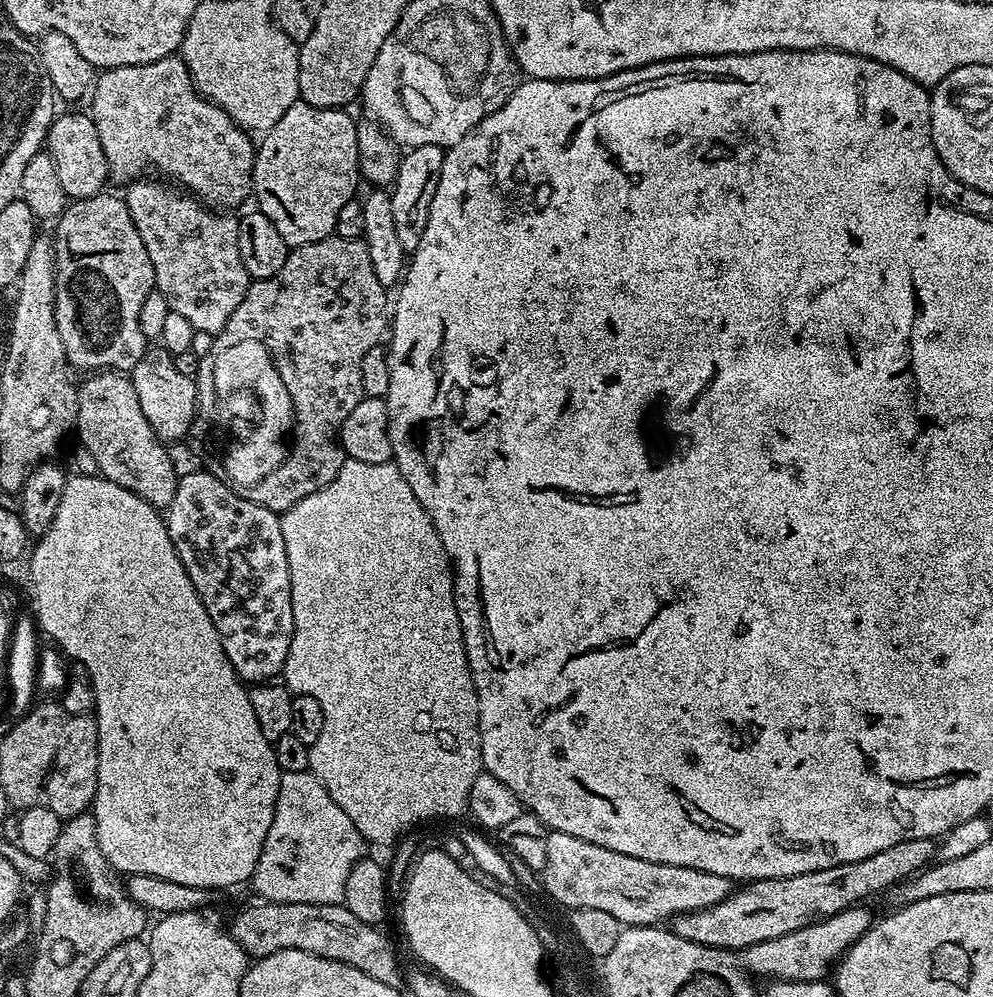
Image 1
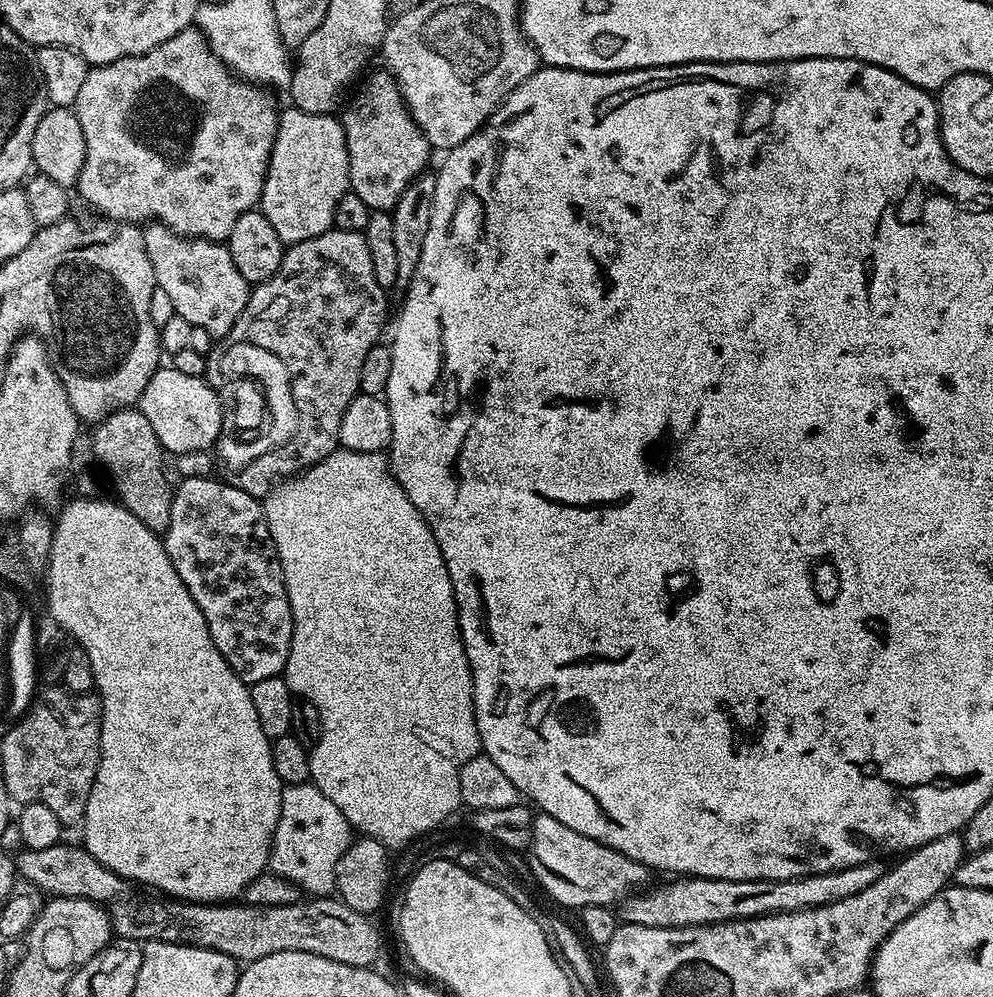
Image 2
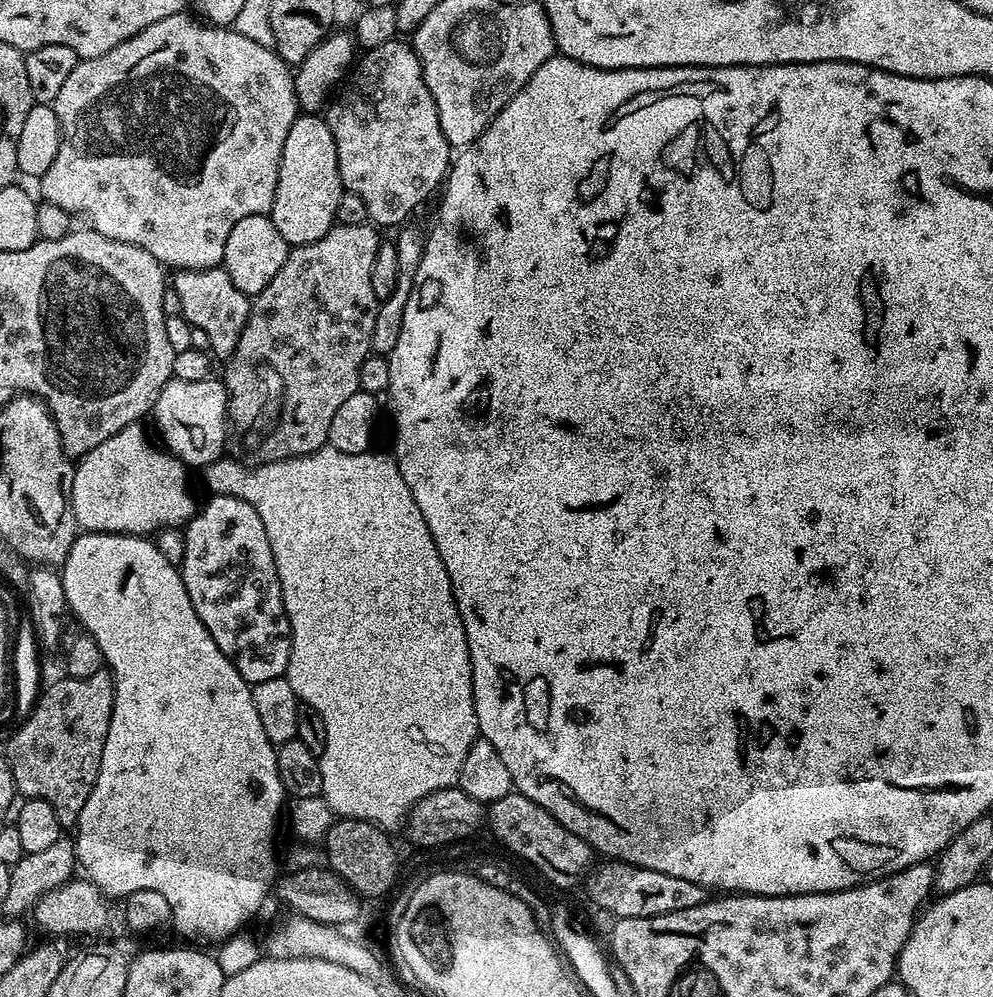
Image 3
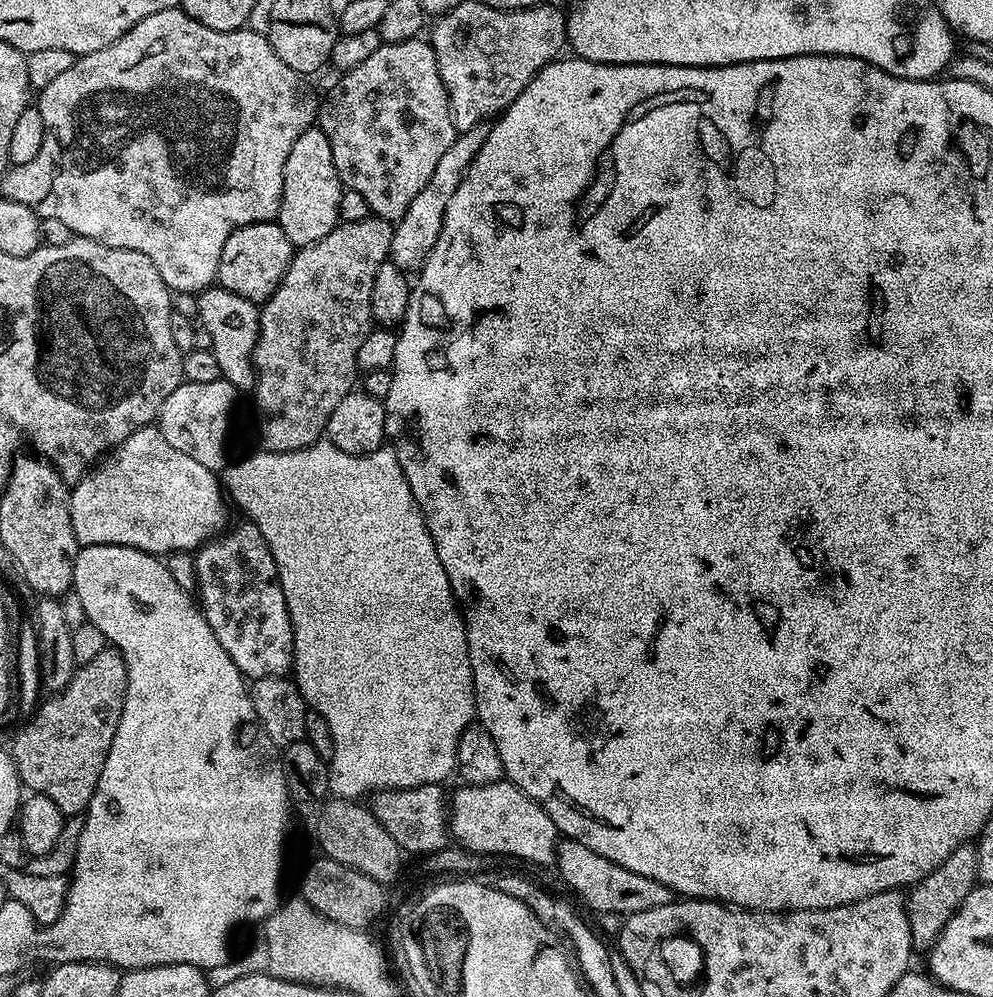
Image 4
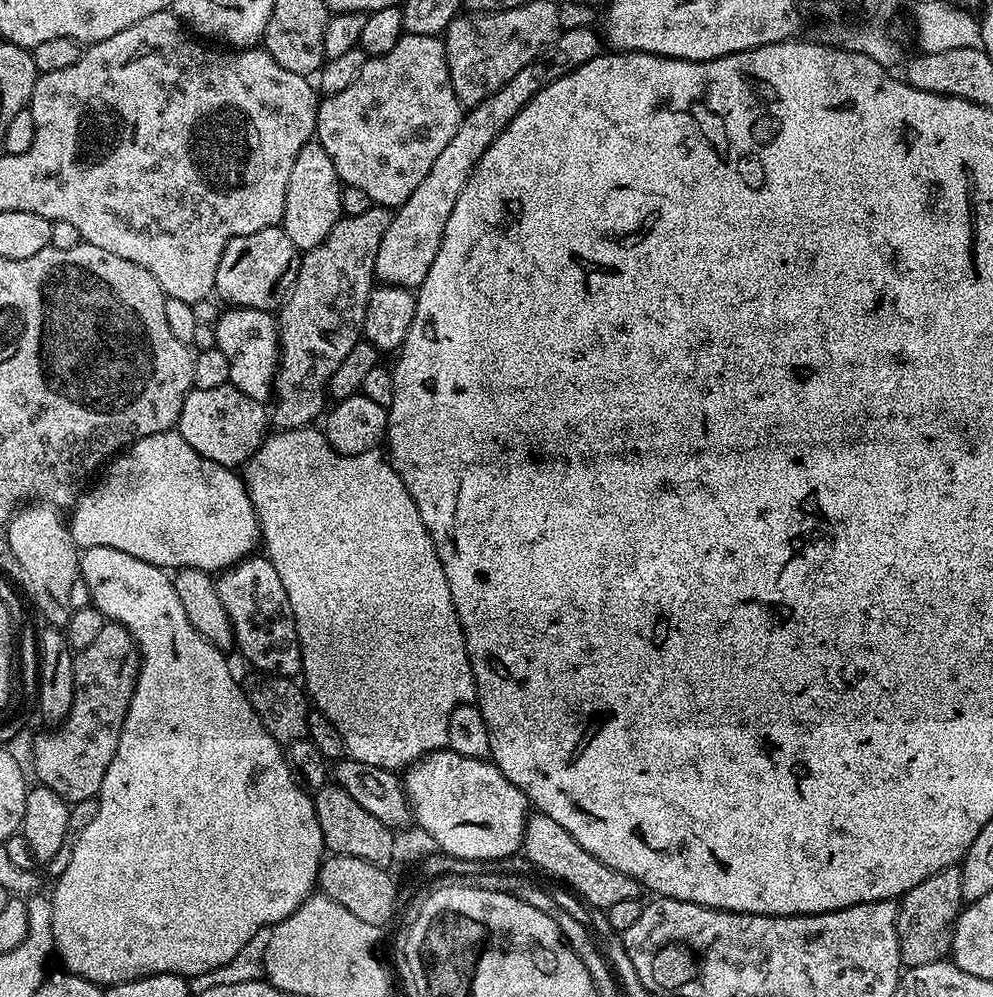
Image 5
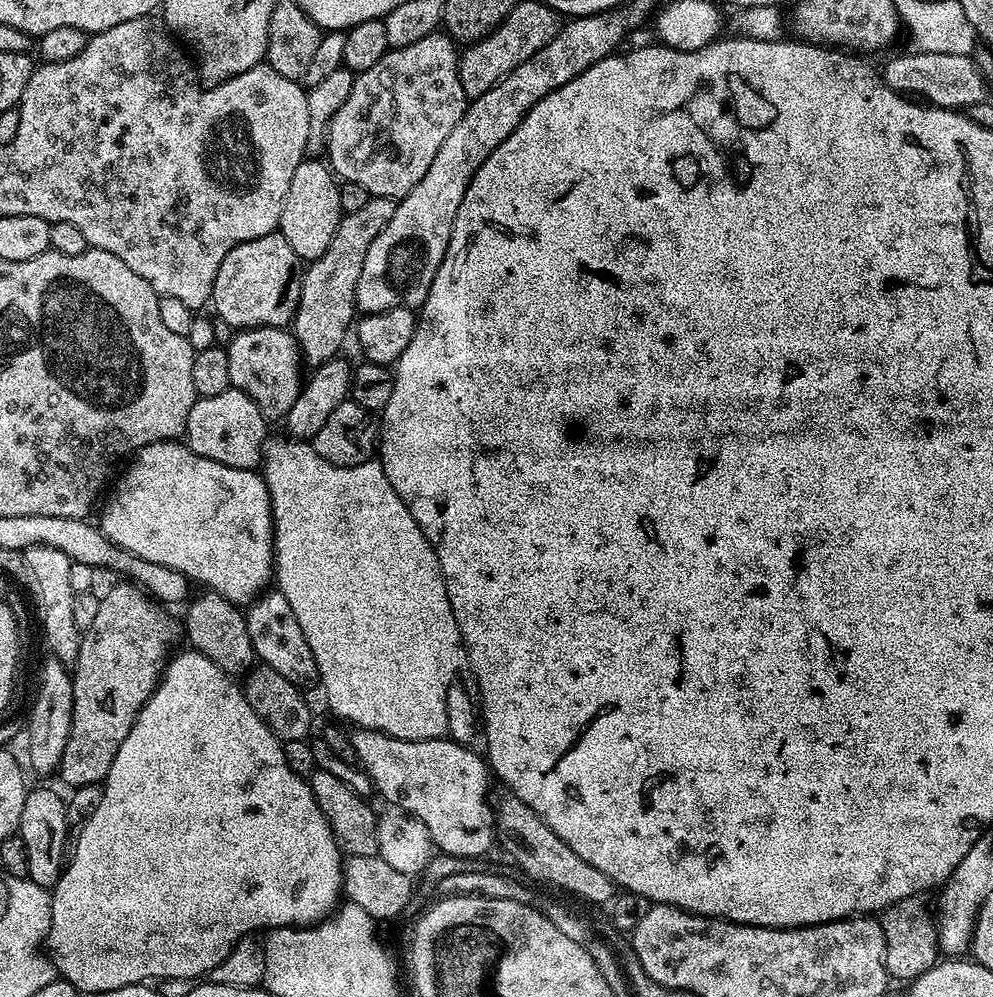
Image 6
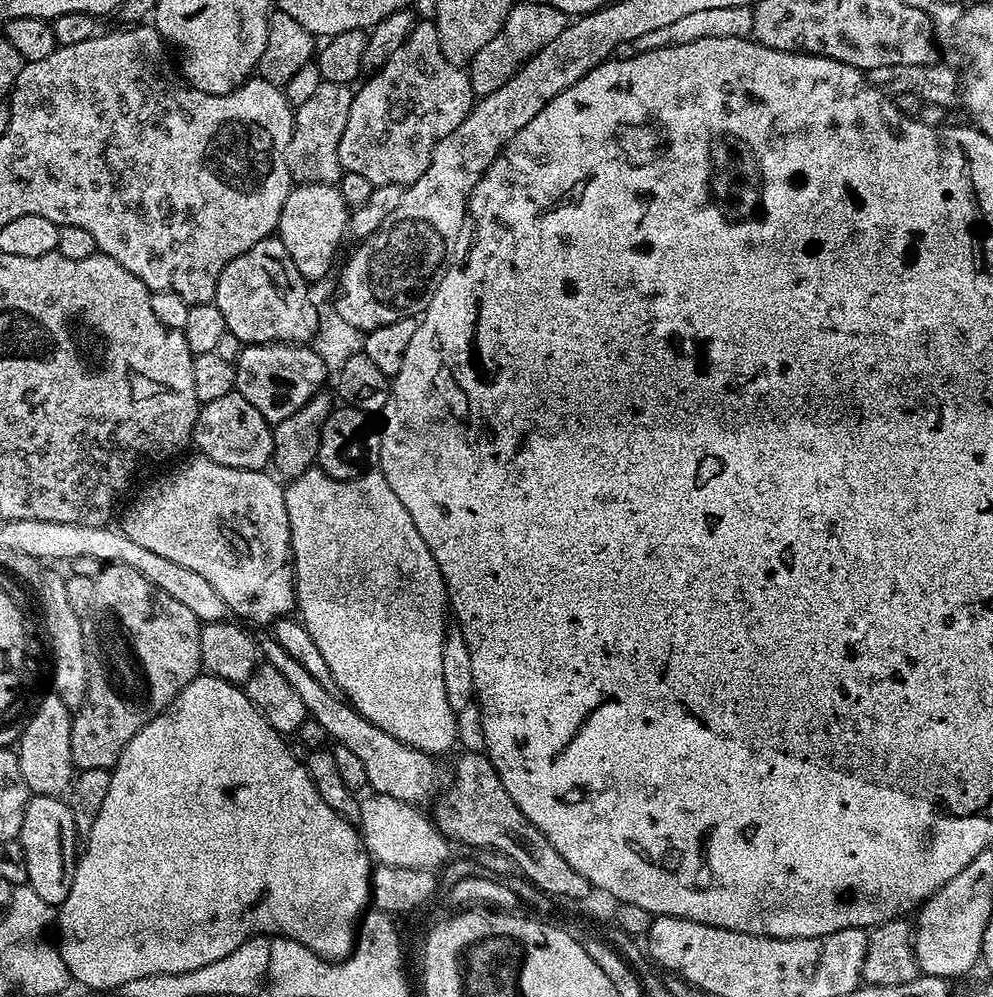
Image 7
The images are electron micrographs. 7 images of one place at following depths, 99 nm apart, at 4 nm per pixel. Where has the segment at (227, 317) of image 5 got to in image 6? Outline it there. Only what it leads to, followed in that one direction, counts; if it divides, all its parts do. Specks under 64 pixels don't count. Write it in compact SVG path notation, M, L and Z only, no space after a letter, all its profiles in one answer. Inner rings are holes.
M246 328L237 331L226 345L230 358L230 382L232 387L242 390L258 406L258 410L269 421L283 421L288 415L290 406L298 402L298 394L302 387L302 357L300 344L288 328Z

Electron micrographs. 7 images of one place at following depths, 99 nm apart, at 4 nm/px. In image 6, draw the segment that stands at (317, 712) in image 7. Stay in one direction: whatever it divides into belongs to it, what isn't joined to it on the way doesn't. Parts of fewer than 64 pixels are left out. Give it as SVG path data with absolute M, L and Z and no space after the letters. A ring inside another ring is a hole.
M356 728L351 733L352 745L354 746L354 754L356 755L356 764L362 769L363 775L369 776L372 780L373 789L384 800L389 800L392 804L397 804L401 808L401 813L407 814L409 817L416 819L422 823L426 830L429 831L429 837L432 839L433 845L437 849L440 848L444 852L449 852L452 856L480 856L483 852L488 852L492 848L492 840L497 839L496 835L496 818L494 815L493 805L488 805L488 776L490 780L490 769L486 763L485 757L480 756L476 752L471 752L471 747L456 744L453 740L447 738L441 738L438 740L403 740L402 738L394 738L390 734L385 732L378 732L376 730L370 730L369 728Z

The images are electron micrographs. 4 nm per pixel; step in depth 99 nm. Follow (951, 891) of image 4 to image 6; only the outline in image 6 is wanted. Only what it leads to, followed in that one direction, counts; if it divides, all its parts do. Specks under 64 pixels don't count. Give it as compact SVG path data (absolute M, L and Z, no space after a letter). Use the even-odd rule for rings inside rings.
M924 894L902 898L879 913L886 938L886 970L893 981L914 981L938 962L938 916L933 905L928 905L928 898Z

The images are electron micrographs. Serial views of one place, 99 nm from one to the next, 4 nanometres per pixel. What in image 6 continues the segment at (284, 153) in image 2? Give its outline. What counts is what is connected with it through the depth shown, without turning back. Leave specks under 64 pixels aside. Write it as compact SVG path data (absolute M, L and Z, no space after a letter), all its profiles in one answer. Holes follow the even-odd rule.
M306 158L294 170L290 190L286 190L286 202L282 206L282 218L278 231L294 249L301 261L311 262L326 254L326 246L338 230L340 211L340 184L331 167L323 159Z

